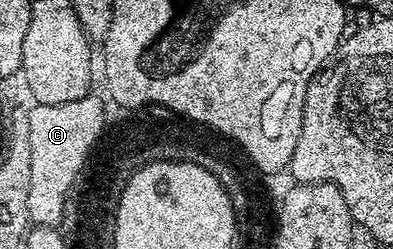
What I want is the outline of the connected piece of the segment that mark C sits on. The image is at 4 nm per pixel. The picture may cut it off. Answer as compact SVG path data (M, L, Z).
M89 94L81 100L61 104L33 103L27 109L30 126L30 194L28 218L41 228L56 228L59 196L68 195L78 184L80 171L104 128L104 108Z

